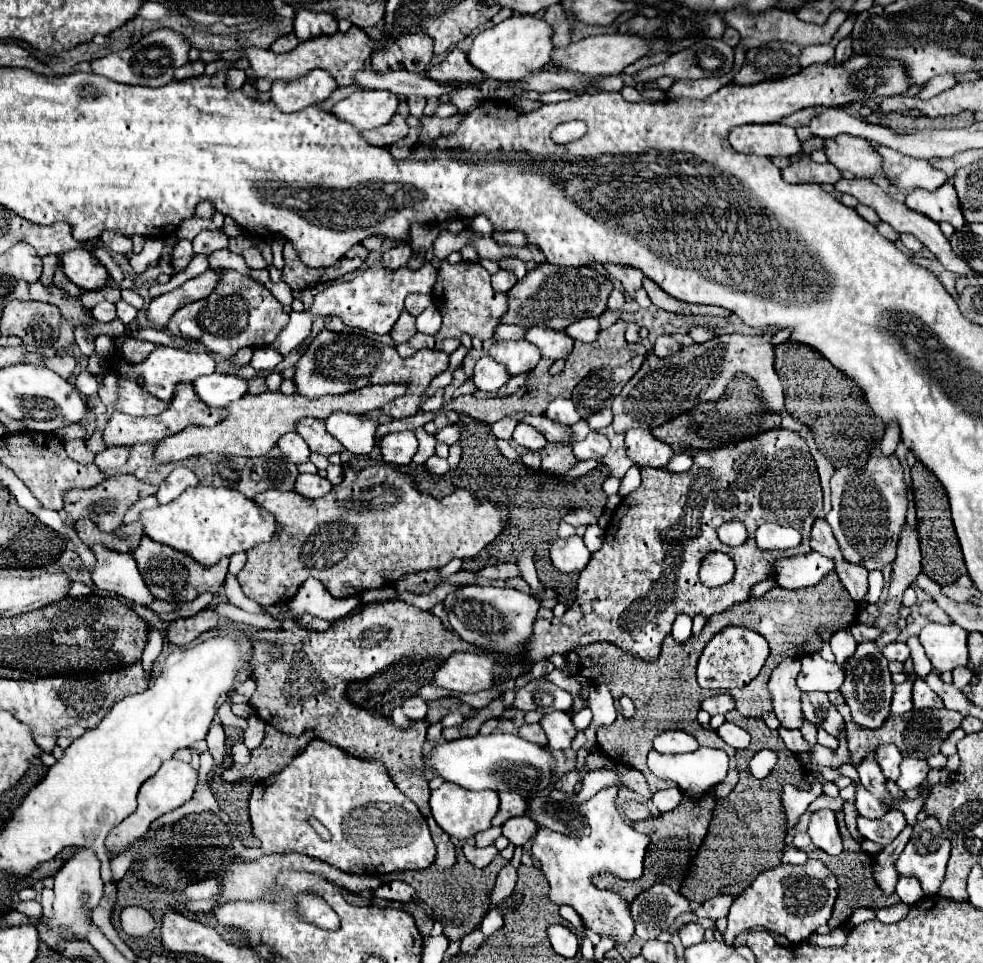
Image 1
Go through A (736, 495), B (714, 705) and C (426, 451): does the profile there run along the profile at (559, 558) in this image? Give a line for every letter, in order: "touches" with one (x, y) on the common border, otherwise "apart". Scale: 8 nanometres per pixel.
A: touches (587, 564)
B: apart
C: apart

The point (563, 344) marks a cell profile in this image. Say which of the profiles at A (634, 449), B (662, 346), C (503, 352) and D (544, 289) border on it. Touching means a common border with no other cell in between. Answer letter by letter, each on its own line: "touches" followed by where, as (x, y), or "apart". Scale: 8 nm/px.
A: apart
B: apart
C: touches (533, 344)
D: touches (545, 326)

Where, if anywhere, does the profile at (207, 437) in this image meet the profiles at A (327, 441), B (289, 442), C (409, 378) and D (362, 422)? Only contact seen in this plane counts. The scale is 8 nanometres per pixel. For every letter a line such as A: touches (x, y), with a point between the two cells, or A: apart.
A: touches (306, 416)
B: touches (282, 436)
C: touches (358, 389)
D: touches (347, 412)

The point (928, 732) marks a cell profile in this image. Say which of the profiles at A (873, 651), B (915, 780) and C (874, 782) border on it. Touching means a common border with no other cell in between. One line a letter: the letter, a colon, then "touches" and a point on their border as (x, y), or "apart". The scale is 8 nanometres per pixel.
A: touches (859, 724)
B: touches (915, 758)
C: touches (864, 755)

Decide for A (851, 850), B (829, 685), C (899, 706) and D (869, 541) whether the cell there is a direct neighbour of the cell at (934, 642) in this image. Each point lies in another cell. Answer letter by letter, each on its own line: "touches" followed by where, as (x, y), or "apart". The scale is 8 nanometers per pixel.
A: apart
B: apart
C: apart
D: apart

